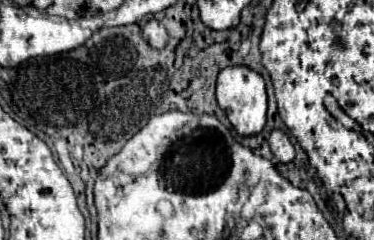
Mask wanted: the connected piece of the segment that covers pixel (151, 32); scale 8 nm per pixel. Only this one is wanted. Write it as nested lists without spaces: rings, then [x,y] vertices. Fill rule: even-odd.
[[[151,18],[145,28],[143,28],[143,36],[145,40],[153,46],[153,48],[165,48],[167,44],[167,30],[161,22],[157,22],[155,18]]]

